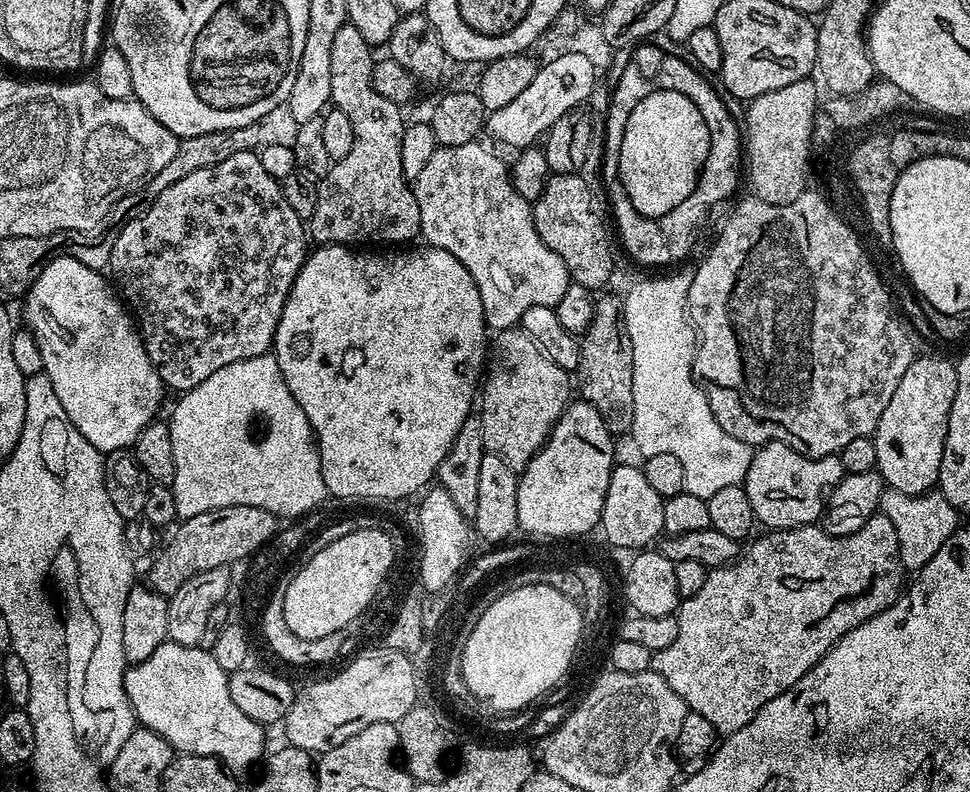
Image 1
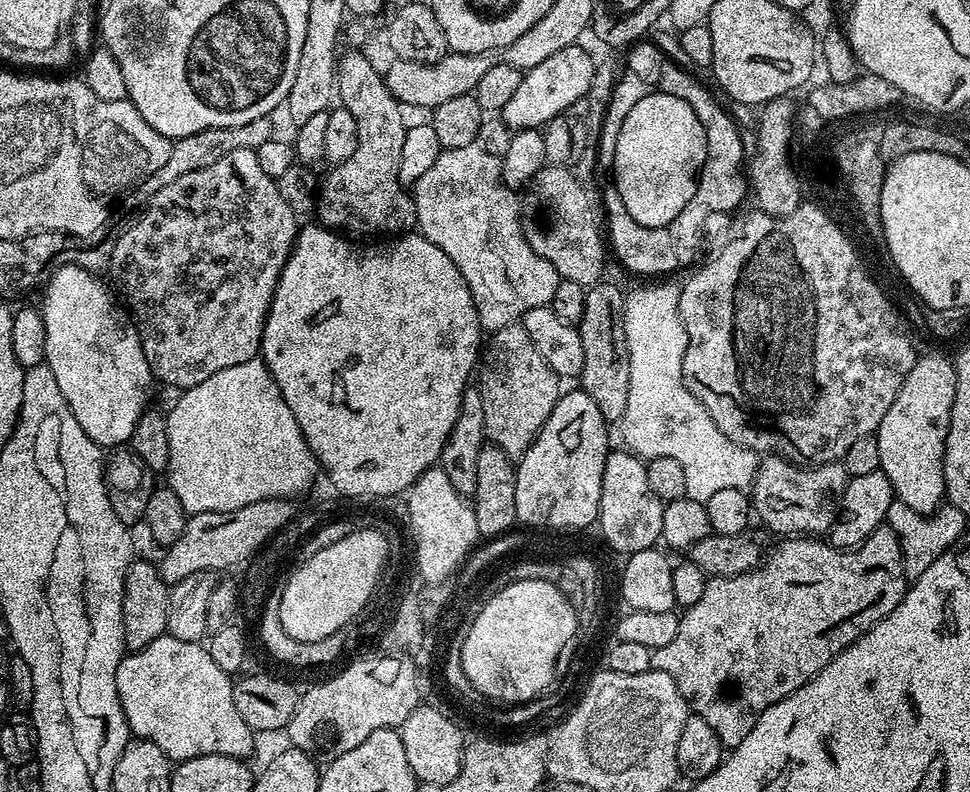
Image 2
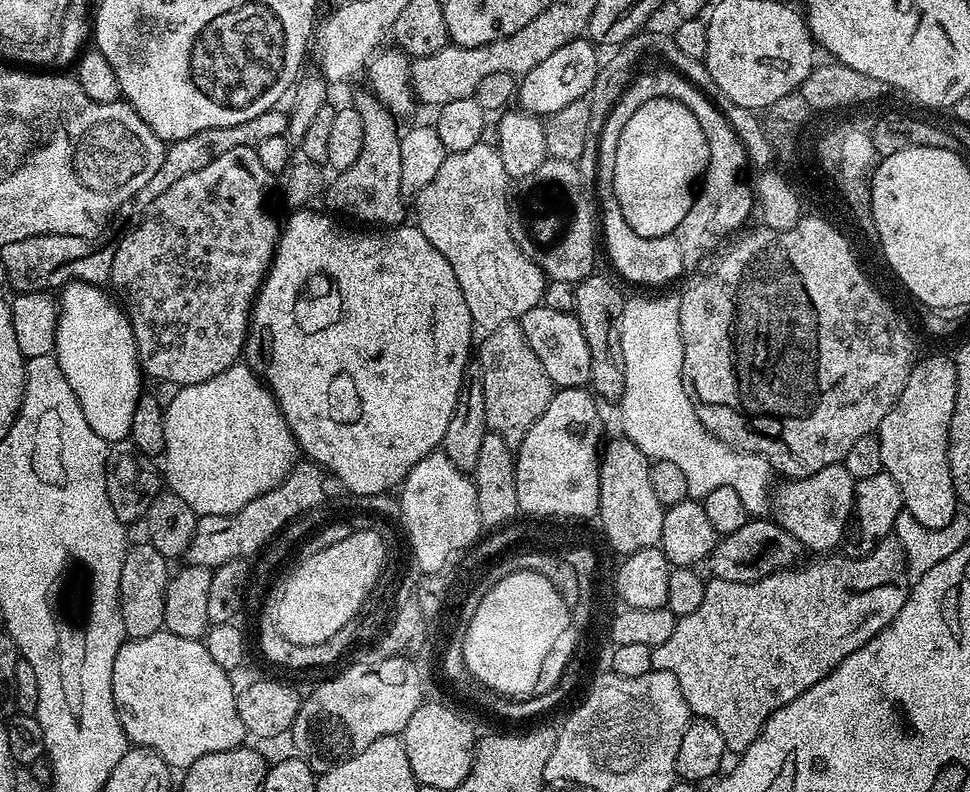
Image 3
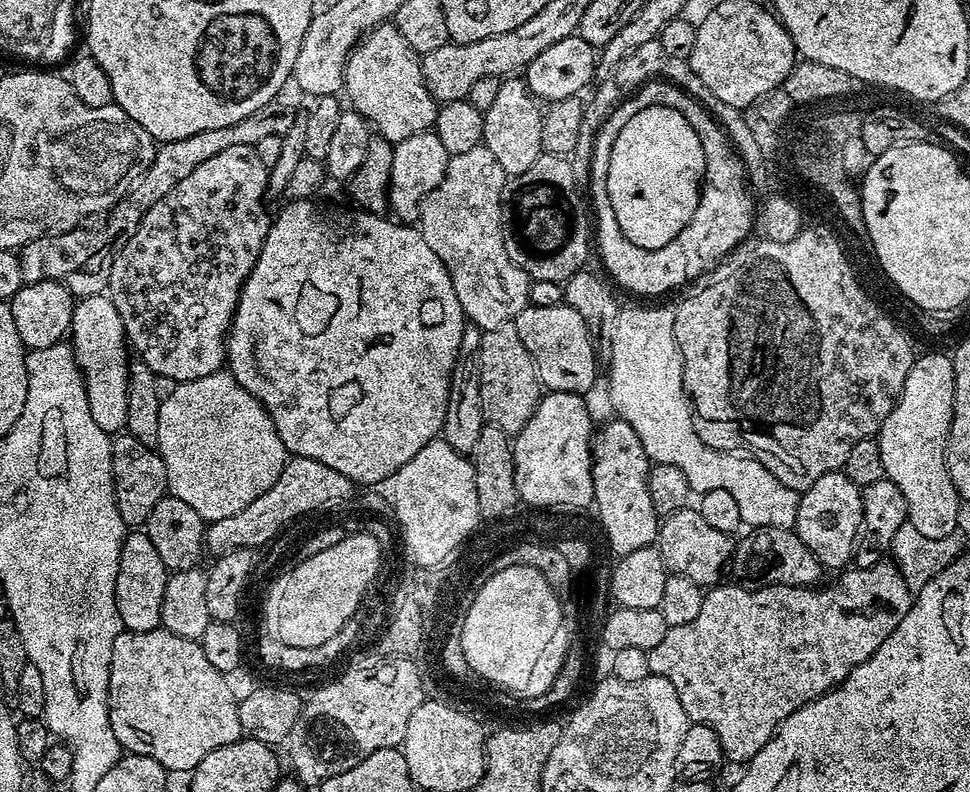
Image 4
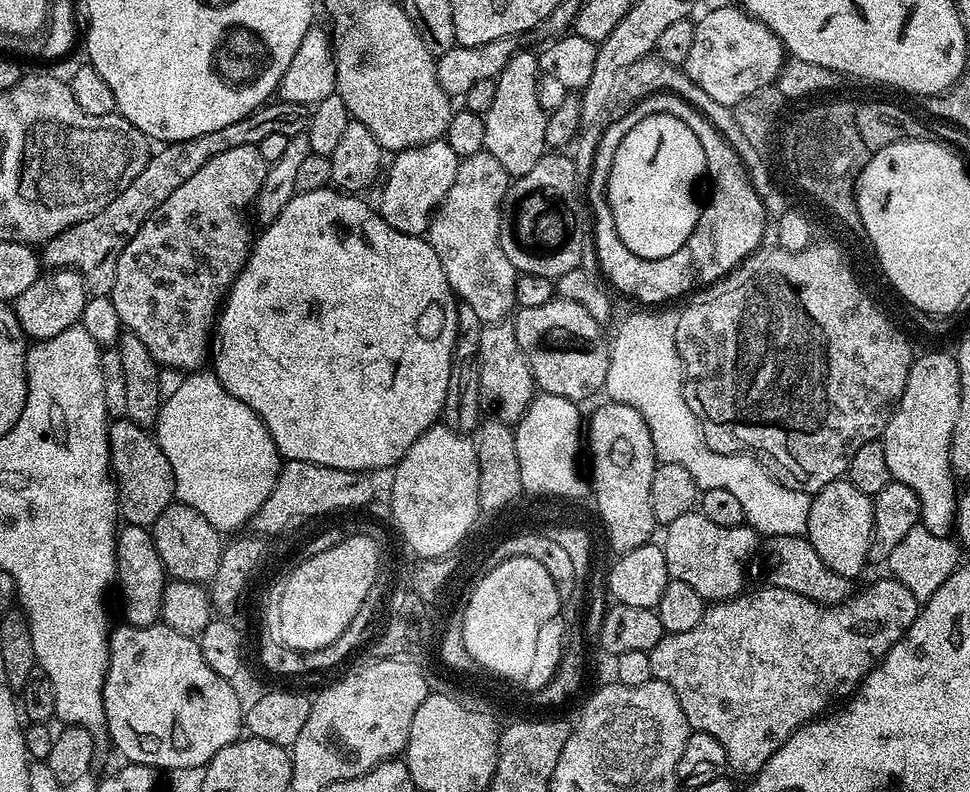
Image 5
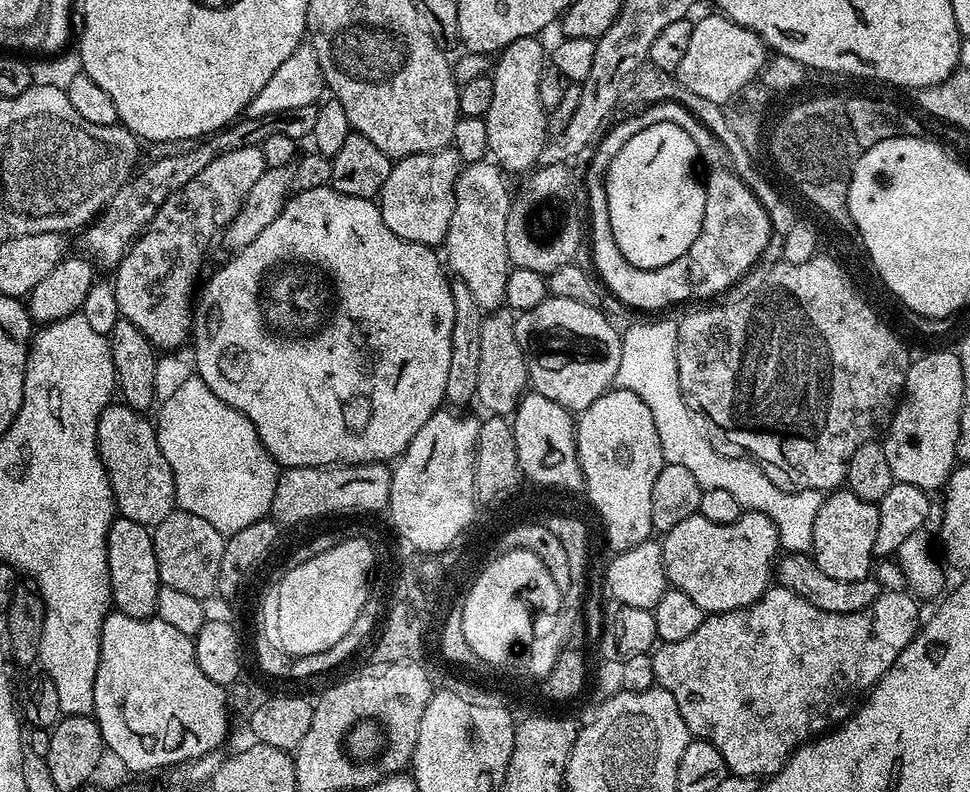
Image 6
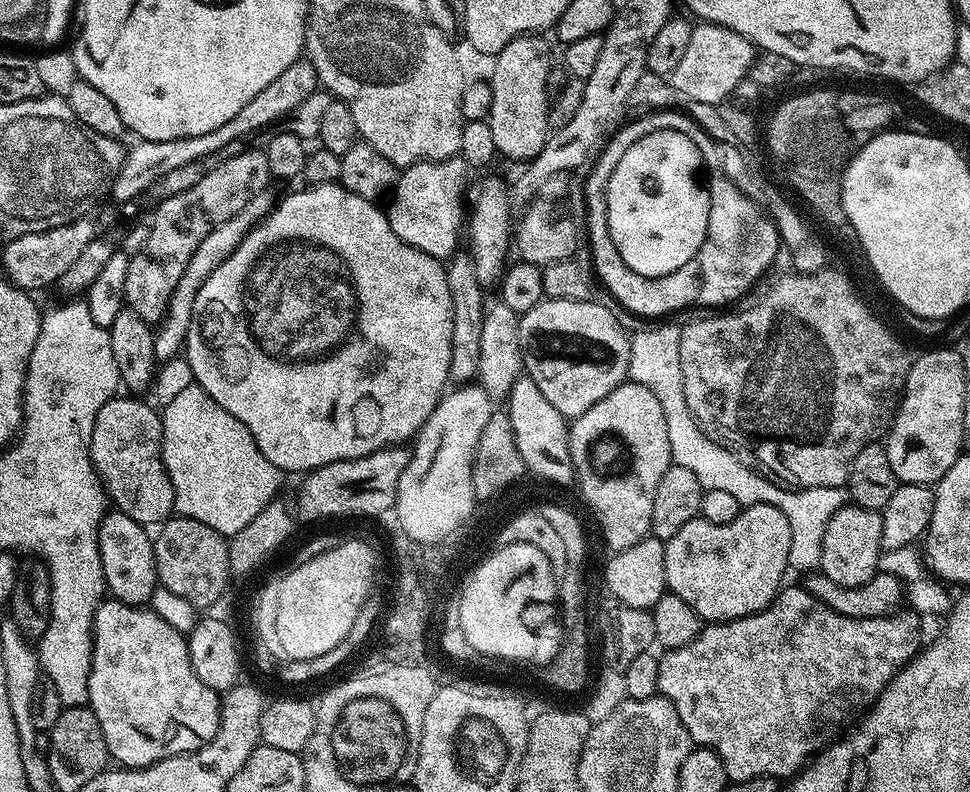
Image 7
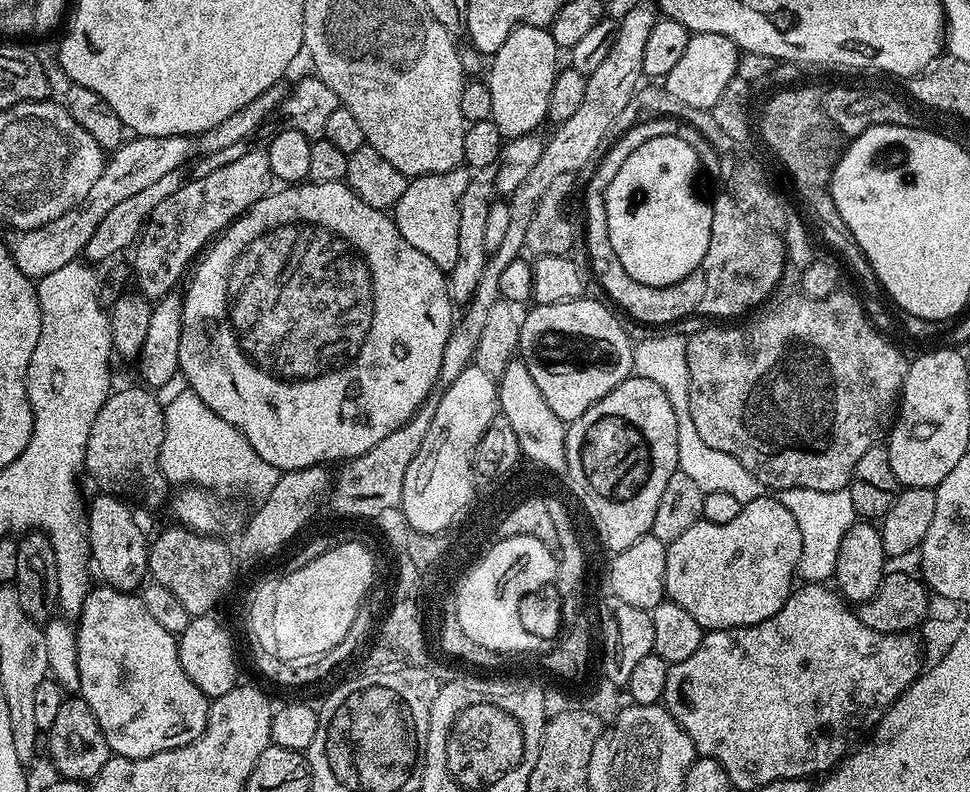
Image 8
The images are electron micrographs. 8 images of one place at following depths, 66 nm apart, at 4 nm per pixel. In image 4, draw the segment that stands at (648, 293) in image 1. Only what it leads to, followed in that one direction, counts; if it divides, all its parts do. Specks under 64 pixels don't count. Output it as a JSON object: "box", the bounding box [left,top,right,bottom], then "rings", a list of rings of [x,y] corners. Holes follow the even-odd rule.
{"box":[608,302,800,529],"rings":[[[652,302],[649,308],[621,307],[620,316],[611,329],[612,336],[612,373],[608,376],[608,396],[616,407],[615,415],[624,420],[642,438],[642,446],[646,450],[652,464],[669,464],[678,466],[682,474],[686,474],[686,482],[690,482],[693,493],[710,490],[730,490],[738,501],[738,511],[742,514],[742,525],[749,529],[778,526],[795,529],[796,515],[800,505],[800,493],[786,486],[764,465],[763,460],[751,454],[737,454],[732,450],[721,450],[706,446],[696,433],[696,416],[692,410],[692,402],[684,390],[684,363],[678,350],[678,342],[674,338],[675,307],[667,308],[662,302]]]}

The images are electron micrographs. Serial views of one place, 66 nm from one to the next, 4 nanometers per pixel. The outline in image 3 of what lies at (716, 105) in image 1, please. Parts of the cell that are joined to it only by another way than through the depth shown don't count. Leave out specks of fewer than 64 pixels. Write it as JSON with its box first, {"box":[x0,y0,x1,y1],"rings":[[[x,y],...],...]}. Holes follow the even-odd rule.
{"box":[638,66,754,270],"rings":[[[662,66],[662,74],[648,76],[638,84],[638,98],[645,100],[642,106],[654,98],[670,98],[674,102],[682,102],[682,106],[686,106],[686,110],[698,118],[698,126],[702,126],[702,134],[706,134],[708,158],[699,190],[693,197],[690,210],[673,232],[675,241],[682,249],[686,270],[693,270],[722,238],[747,220],[751,210],[753,213],[754,190],[743,175],[744,164],[749,163],[748,152],[720,109],[707,96],[703,96],[681,72],[678,72],[676,78],[676,73],[670,74],[670,67]]]}

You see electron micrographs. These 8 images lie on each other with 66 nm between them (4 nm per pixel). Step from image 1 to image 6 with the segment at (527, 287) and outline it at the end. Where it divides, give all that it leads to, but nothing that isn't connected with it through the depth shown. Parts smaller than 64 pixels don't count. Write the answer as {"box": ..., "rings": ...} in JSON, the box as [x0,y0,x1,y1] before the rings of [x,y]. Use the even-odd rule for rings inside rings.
{"box":[442,159,510,310],"rings":[[[487,159],[461,167],[456,180],[454,212],[450,214],[450,226],[442,245],[442,256],[451,275],[466,282],[470,294],[474,294],[474,302],[478,302],[478,306],[485,310],[496,310],[504,304],[506,278],[510,271],[506,250],[510,192],[508,196],[508,184],[504,179],[504,169]]]}

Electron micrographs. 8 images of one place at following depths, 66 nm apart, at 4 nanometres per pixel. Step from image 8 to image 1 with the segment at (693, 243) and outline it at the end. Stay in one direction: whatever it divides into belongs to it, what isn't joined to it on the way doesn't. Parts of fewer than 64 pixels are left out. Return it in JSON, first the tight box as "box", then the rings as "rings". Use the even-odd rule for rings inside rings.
{"box":[615,90,710,218],"rings":[[[658,90],[646,94],[630,118],[626,118],[626,130],[615,170],[620,171],[619,187],[624,190],[639,214],[659,218],[685,201],[696,188],[706,154],[710,150],[710,130],[706,118],[702,118],[698,106],[674,90]]]}

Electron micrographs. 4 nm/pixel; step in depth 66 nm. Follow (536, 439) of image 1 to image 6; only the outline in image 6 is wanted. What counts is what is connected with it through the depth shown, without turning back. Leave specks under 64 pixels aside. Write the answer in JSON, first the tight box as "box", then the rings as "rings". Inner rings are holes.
{"box":[476,310,528,417],"rings":[[[508,310],[489,311],[482,322],[482,358],[478,362],[476,391],[478,404],[485,408],[485,413],[511,417],[528,387],[528,365],[524,363],[524,355],[518,346],[513,313]]]}

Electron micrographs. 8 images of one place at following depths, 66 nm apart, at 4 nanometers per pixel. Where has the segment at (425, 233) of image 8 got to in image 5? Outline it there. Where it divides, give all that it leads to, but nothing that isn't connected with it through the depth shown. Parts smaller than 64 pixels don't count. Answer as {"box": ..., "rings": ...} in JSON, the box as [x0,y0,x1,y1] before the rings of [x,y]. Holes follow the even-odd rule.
{"box":[378,138,461,236],"rings":[[[441,138],[413,148],[403,148],[391,159],[392,165],[389,168],[387,165],[386,175],[382,180],[384,189],[380,192],[380,204],[378,203],[380,217],[394,226],[394,230],[402,230],[402,234],[424,236],[432,221],[432,213],[440,205],[442,198],[446,198],[450,186],[454,186],[461,157],[450,150],[447,139]]]}

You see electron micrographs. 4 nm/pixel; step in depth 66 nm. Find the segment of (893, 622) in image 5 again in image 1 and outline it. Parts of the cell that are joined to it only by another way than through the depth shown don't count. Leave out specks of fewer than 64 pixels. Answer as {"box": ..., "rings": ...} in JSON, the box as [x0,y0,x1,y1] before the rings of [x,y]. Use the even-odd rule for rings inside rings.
{"box":[651,514,906,734],"rings":[[[883,514],[872,516],[870,522],[862,526],[862,530],[854,530],[854,534],[849,536],[832,536],[816,524],[804,524],[801,528],[768,530],[763,534],[765,536],[757,535],[732,563],[711,569],[706,582],[702,582],[702,590],[698,590],[698,594],[681,599],[679,609],[675,613],[678,638],[674,638],[671,646],[666,646],[666,650],[655,653],[652,658],[651,671],[666,678],[666,686],[670,686],[670,690],[674,690],[678,698],[682,698],[689,712],[702,714],[702,718],[706,718],[706,722],[714,726],[717,734],[742,730],[742,726],[749,724],[754,714],[758,714],[758,710],[762,710],[762,706],[770,702],[770,698],[778,698],[778,694],[790,690],[790,686],[799,682],[847,632],[854,630],[854,626],[866,622],[874,614],[890,607],[902,595],[902,585],[905,583],[906,569],[900,563],[898,537],[893,523]]]}

